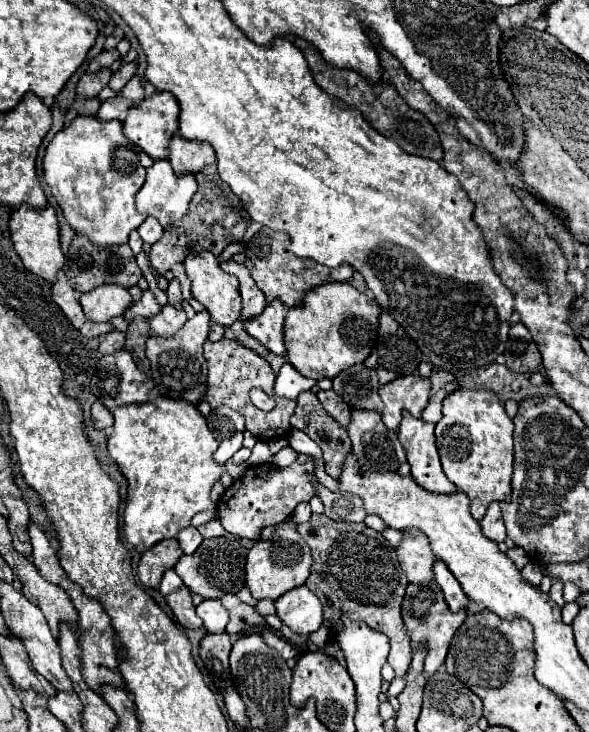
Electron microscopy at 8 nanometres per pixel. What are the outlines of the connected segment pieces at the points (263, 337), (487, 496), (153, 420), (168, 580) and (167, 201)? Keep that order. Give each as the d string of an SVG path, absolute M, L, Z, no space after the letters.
M274 300L268 304L262 312L262 316L254 316L252 320L244 320L244 330L260 340L270 352L274 354L284 354L284 334L282 334L282 324L286 318L288 308L280 304L280 300Z
M456 390L444 398L442 414L442 420L436 424L436 446L442 470L458 490L468 494L470 514L476 520L482 520L490 502L509 503L511 500L514 424L496 394L490 390Z
M158 396L154 402L130 404L130 406L120 406L120 408L116 408L116 412L114 412L114 428L112 428L112 434L110 434L110 438L108 438L108 452L110 452L110 456L116 460L116 464L120 466L122 474L124 474L126 480L128 480L128 500L126 500L126 510L124 510L124 536L126 536L126 540L128 540L130 544L140 546L140 548L152 548L152 546L158 544L160 540L176 538L176 534L178 534L182 528L190 526L192 516L194 516L196 512L200 512L200 510L209 510L213 513L214 518L218 518L218 514L216 517L216 503L210 502L210 490L212 490L212 486L220 480L220 476L226 471L234 480L241 478L249 464L244 462L237 465L231 460L227 461L224 465L216 464L214 458L212 458L214 452L216 452L216 448L218 448L218 442L216 442L216 438L212 436L212 432L208 430L206 418L198 412L198 408L196 408L194 404L184 404L184 400L168 400L166 396Z
M172 568L166 570L166 572L164 572L164 578L162 578L162 582L160 582L160 592L166 596L166 594L178 590L180 586L182 586L182 580L176 576L176 572L174 572Z
M156 160L148 172L146 182L136 194L136 206L142 212L158 218L166 228L168 224L180 220L196 192L196 180L192 174L174 174L168 160Z

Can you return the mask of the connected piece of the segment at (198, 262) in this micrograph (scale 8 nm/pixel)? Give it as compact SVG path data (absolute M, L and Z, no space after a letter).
M202 250L194 256L188 256L184 260L184 268L188 278L192 280L192 296L208 310L210 318L220 324L220 326L230 326L232 322L236 322L240 318L242 312L242 298L238 292L238 278L226 274L220 266L216 256L212 256L210 252Z

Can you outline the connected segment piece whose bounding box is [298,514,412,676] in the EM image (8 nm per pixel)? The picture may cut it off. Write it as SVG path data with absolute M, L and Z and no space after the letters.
M312 514L308 522L298 526L298 532L312 548L314 564L306 586L324 606L324 626L336 636L336 628L340 626L338 618L348 616L350 620L362 620L370 628L386 634L390 640L388 664L394 668L396 676L404 676L412 660L410 638L400 614L408 580L398 564L396 550L380 532L368 528L364 522L334 522L324 514Z

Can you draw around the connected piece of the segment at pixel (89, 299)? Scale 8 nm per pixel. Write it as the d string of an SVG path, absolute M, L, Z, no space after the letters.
M116 284L98 286L80 296L80 304L84 314L92 322L108 322L114 316L122 316L126 308L132 304L132 296L126 288Z

